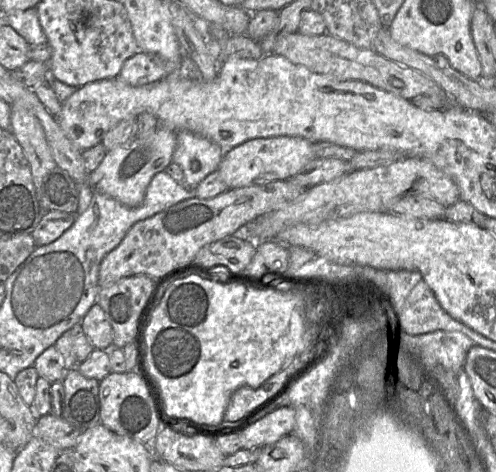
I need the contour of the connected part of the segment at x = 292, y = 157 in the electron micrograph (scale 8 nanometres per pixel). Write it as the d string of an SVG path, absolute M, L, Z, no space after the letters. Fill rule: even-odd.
M291 136L255 138L225 152L217 171L226 186L235 189L256 183L289 180L313 158L315 158L313 143L304 138Z

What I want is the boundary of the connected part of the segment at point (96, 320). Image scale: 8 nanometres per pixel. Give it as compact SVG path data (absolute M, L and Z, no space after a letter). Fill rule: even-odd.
M95 303L81 321L82 330L94 348L110 350L113 345L113 329L102 309Z

